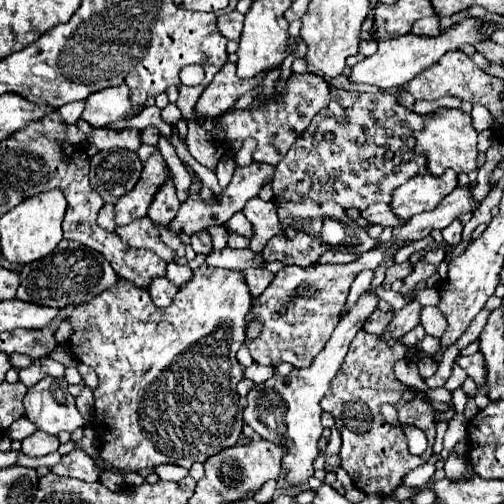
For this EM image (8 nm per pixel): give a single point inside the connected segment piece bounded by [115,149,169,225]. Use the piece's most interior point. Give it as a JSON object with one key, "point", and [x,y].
{"point":[155,171]}

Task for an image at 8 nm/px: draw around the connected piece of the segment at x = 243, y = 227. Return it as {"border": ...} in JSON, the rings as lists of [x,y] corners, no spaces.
{"border":[[[241,211],[235,213],[235,215],[227,221],[225,229],[227,229],[229,233],[243,235],[243,237],[247,237],[247,239],[251,239],[251,235],[253,235],[253,227],[251,227],[251,223],[247,221],[247,217],[245,217]]]}

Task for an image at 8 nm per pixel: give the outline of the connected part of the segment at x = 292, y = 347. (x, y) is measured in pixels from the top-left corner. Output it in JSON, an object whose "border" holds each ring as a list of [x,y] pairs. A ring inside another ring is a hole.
{"border":[[[383,243],[381,247],[363,253],[359,259],[347,265],[335,263],[325,265],[313,263],[309,267],[285,265],[275,275],[271,285],[257,299],[253,299],[249,319],[261,323],[259,337],[247,341],[247,349],[253,361],[259,365],[273,365],[273,367],[277,367],[279,363],[291,363],[297,369],[309,365],[309,361],[313,361],[313,357],[323,349],[337,321],[341,319],[353,279],[363,269],[375,269],[377,261],[381,261],[381,253],[385,253],[387,247],[389,243]]]}

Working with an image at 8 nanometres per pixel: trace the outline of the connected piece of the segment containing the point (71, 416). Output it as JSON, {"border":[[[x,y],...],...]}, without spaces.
{"border":[[[45,377],[35,383],[25,399],[25,417],[39,429],[57,435],[61,431],[75,431],[85,425],[85,419],[75,407],[75,397],[67,391],[65,377]]]}

